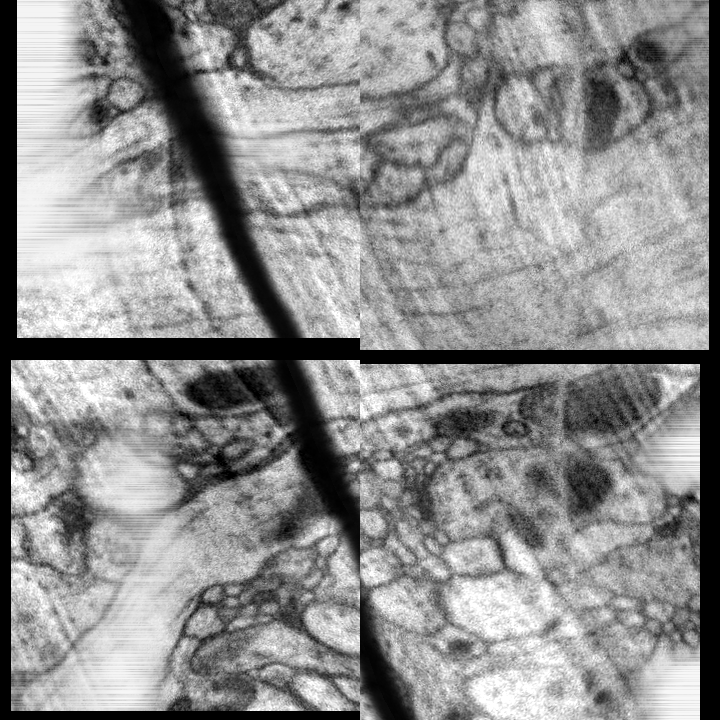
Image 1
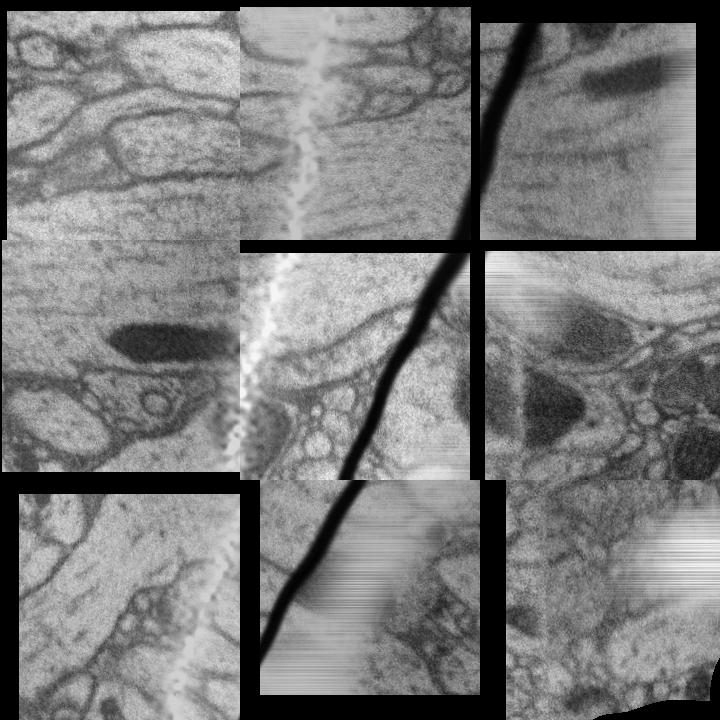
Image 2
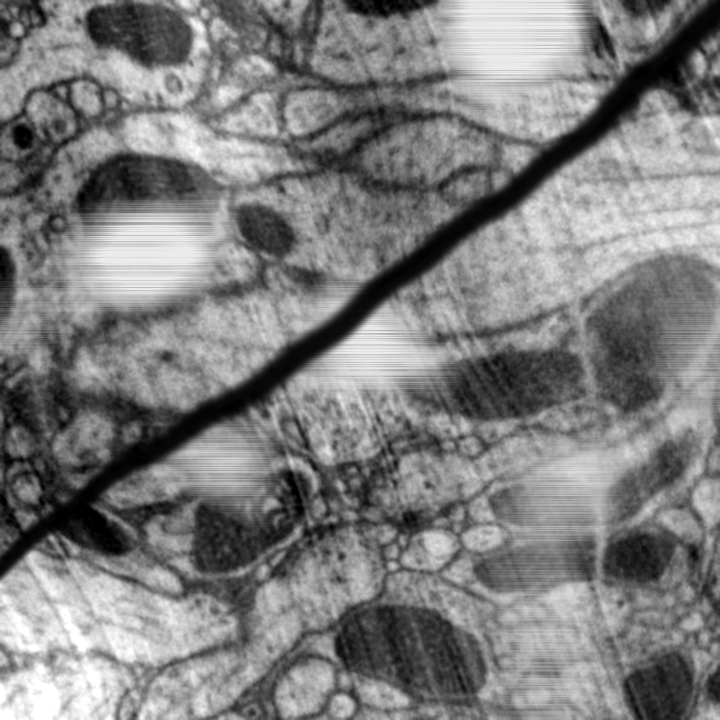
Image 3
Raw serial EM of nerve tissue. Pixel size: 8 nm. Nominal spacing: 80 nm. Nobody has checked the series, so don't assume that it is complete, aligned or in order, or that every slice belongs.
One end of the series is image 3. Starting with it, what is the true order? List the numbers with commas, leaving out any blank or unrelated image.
3, 1, 2

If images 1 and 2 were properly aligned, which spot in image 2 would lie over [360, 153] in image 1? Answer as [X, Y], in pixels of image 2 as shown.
[363, 84]

